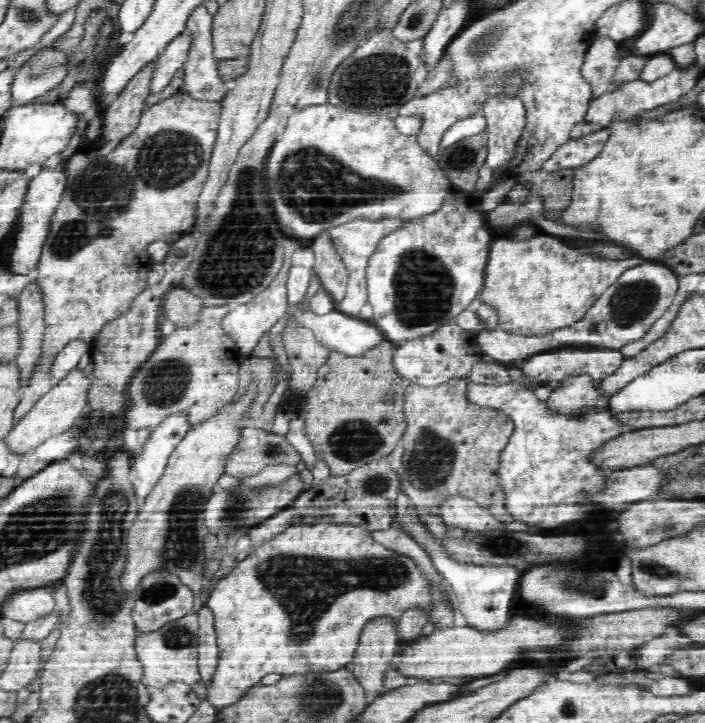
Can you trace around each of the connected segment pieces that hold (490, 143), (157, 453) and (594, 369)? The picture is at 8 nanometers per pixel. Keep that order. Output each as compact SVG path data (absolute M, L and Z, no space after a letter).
M492 96L484 102L482 114L485 116L487 126L487 157L485 163L493 170L493 180L497 168L505 164L513 153L513 146L517 138L521 136L525 126L525 106L518 97L514 96Z
M174 412L151 429L142 452L132 462L133 483L140 502L144 502L156 482L160 481L169 456L191 428L187 412Z
M563 347L530 356L530 358L522 360L518 366L525 374L525 379L539 381L539 384L542 385L551 380L563 379L568 375L587 374L593 379L604 379L606 376L614 374L624 359L621 349Z

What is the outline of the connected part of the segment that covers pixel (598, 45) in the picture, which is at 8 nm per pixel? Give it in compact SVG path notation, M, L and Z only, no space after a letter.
M610 36L596 37L590 47L582 66L582 75L592 84L593 97L619 90L622 86L613 86L611 77L620 64L622 55L618 53L619 42Z

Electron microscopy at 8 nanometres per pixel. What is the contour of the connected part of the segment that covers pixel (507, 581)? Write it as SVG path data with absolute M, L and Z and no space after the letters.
M396 506L393 512L393 525L402 526L402 531L411 538L420 542L420 545L432 559L432 566L439 572L442 578L450 583L456 608L464 615L467 624L484 631L493 631L500 626L506 626L510 622L510 604L518 588L518 582L524 570L520 566L482 566L472 563L461 563L441 554L433 542L434 538L428 538L428 530L421 519L418 519L417 509L406 508L402 511Z

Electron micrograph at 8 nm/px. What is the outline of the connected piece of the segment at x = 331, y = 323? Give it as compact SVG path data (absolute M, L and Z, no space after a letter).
M308 310L294 317L299 326L312 330L322 346L346 356L358 356L386 341L382 330L372 324L371 320L356 318L338 310L325 315L317 315Z

